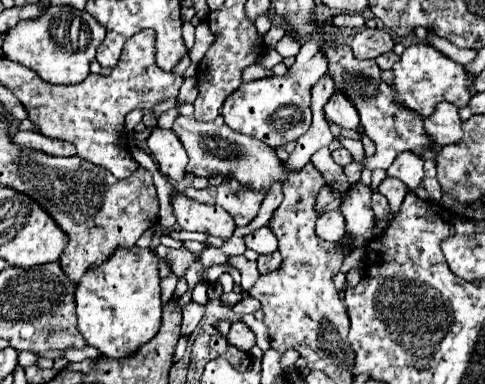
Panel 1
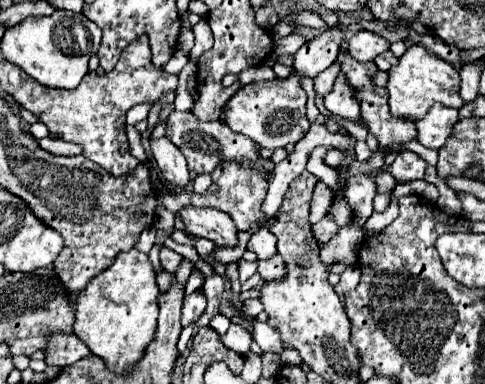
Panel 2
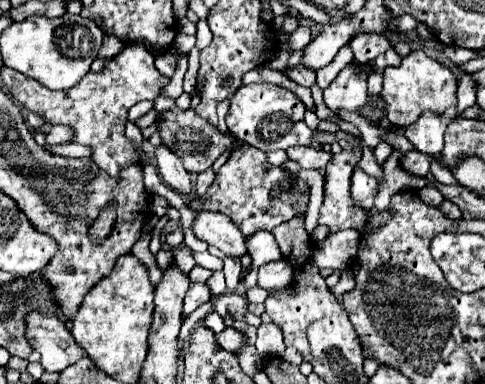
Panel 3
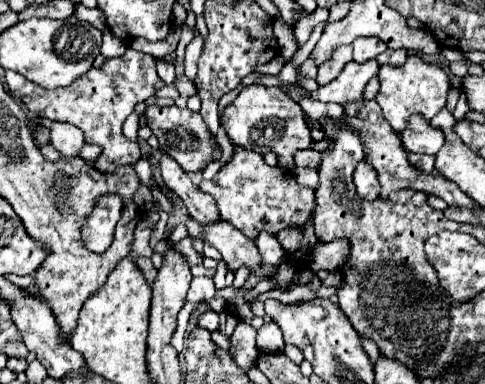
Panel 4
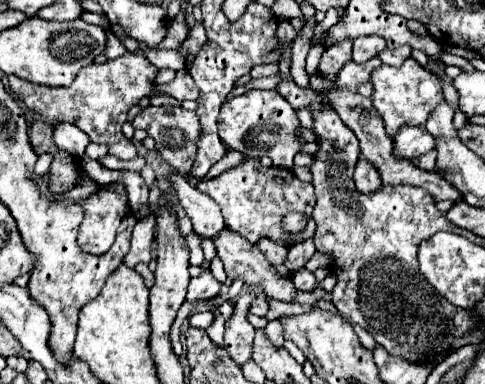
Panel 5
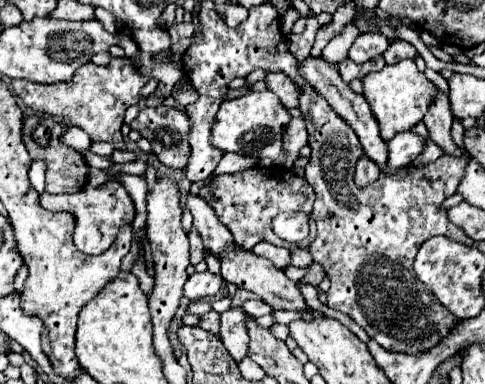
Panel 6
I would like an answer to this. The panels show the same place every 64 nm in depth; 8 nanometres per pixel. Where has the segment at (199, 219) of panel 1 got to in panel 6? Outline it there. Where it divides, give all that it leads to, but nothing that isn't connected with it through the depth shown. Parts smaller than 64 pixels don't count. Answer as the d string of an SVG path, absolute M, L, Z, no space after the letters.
M234 246L222 262L222 278L224 282L236 284L238 288L246 288L250 292L254 292L256 296L260 296L260 300L264 300L272 310L296 310L296 312L310 312L300 288L286 278L284 272L280 272L272 262L268 262L266 258L256 256L250 250L244 250L242 246Z

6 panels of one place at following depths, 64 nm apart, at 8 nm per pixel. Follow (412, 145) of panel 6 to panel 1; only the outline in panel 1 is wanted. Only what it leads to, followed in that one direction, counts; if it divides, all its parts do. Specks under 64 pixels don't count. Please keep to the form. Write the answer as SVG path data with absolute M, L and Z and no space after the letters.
M440 102L432 116L424 118L424 132L428 132L428 140L436 146L446 146L458 142L462 138L462 120L458 116L458 108L450 102Z

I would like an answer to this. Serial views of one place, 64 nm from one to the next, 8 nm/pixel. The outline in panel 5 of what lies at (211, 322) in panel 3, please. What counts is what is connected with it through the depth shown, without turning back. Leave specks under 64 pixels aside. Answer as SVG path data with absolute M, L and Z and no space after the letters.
M211 311L193 314L188 321L191 326L206 329L213 322L214 315Z

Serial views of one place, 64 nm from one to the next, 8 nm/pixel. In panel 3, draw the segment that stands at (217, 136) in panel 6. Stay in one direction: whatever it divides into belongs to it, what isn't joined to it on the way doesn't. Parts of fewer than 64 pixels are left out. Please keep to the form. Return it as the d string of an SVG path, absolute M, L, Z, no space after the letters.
M276 84L240 86L238 92L230 100L226 124L228 124L228 132L236 136L236 140L252 148L258 148L262 152L286 150L290 146L316 148L316 140L312 140L314 132L304 122L304 104L292 92Z

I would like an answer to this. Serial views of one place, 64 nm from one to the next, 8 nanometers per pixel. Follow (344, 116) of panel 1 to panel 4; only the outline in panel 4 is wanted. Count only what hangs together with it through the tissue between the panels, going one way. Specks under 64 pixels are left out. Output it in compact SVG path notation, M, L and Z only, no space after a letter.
M368 60L364 64L358 62L350 62L344 66L344 70L338 74L336 80L332 80L328 86L320 86L316 92L306 92L300 86L298 88L288 88L284 92L288 92L288 96L292 96L292 100L300 102L304 96L310 94L310 98L320 100L320 102L354 102L362 98L362 90L368 84L368 80L372 76L378 74L380 64L376 60Z

